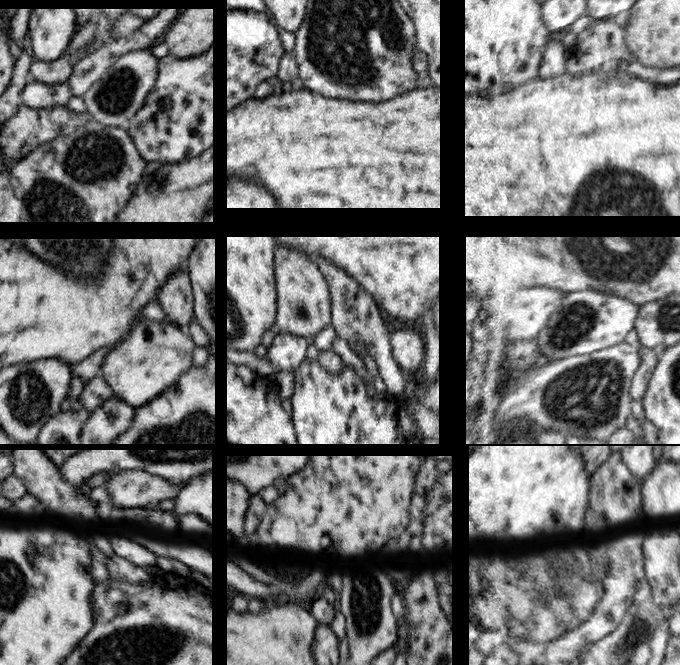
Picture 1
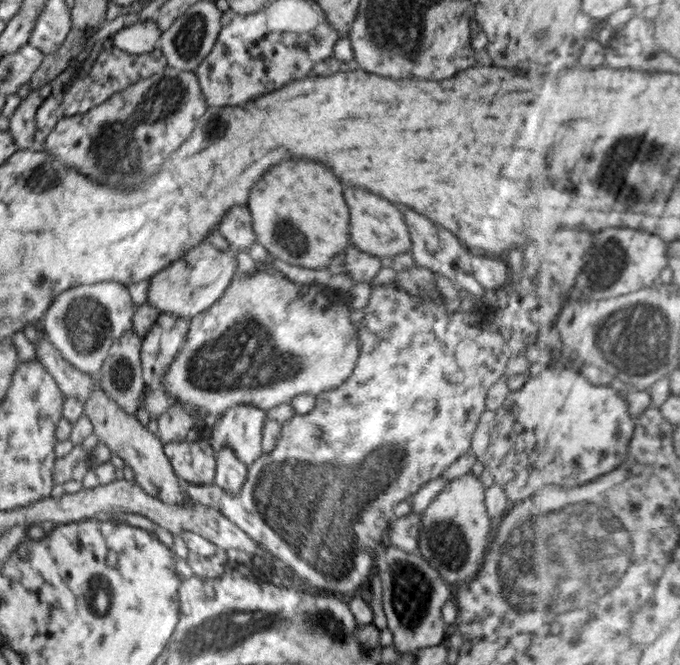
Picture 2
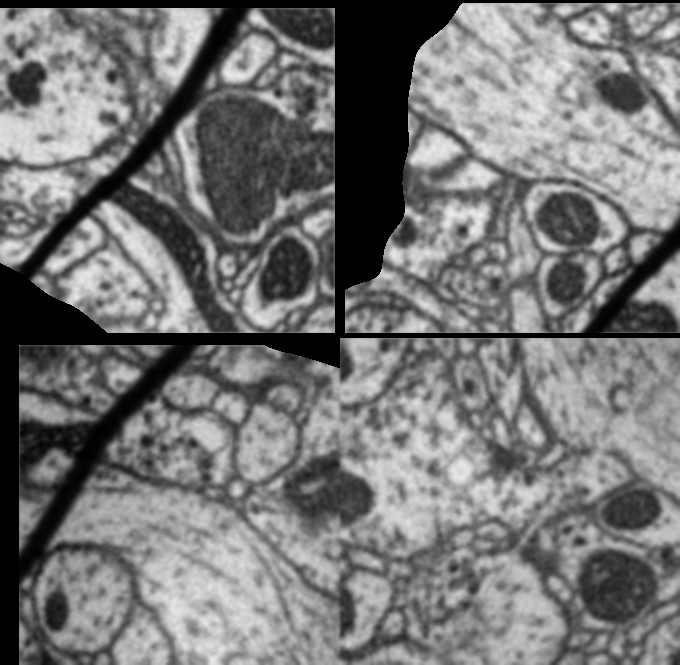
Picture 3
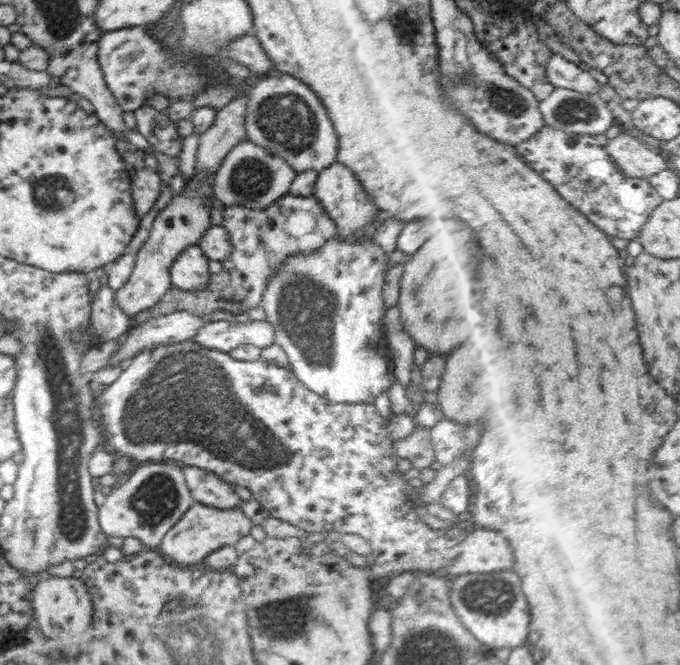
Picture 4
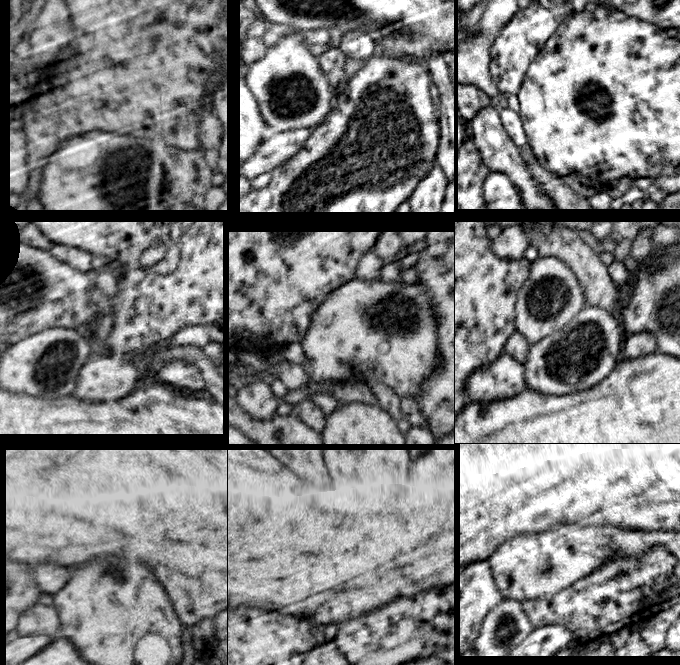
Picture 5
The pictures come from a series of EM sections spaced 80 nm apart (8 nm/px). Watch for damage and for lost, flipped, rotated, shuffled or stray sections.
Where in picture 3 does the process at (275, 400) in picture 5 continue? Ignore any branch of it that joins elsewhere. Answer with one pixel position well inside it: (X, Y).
(501, 363)

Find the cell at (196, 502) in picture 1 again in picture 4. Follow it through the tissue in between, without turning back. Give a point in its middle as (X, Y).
(224, 336)

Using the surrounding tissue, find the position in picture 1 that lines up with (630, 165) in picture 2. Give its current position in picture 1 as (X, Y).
(606, 204)

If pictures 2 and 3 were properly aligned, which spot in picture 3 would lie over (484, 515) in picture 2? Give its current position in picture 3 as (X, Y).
(381, 622)

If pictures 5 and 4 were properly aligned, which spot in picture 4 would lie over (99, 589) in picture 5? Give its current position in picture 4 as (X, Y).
(678, 495)

